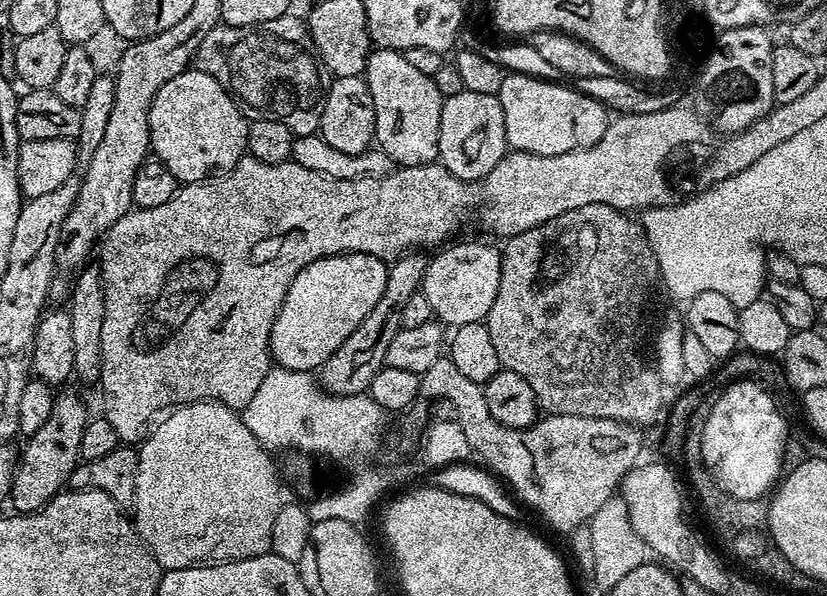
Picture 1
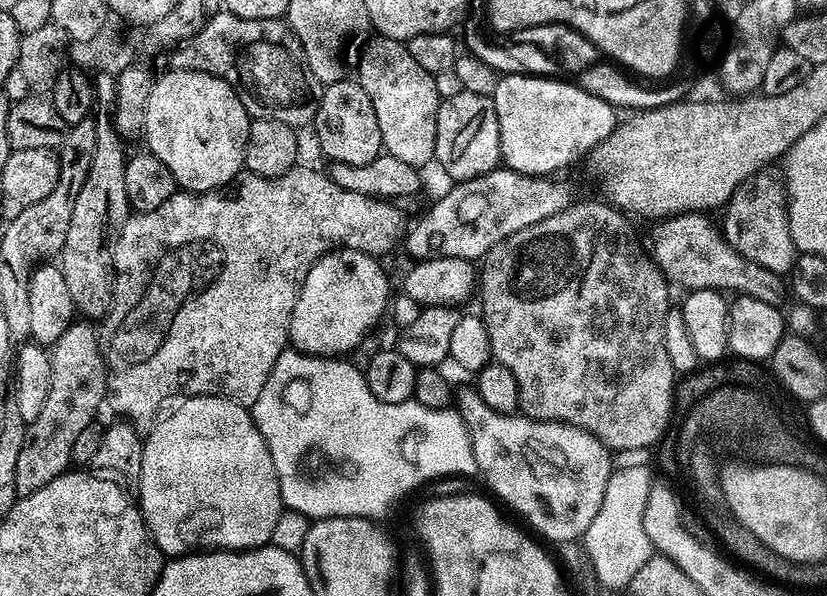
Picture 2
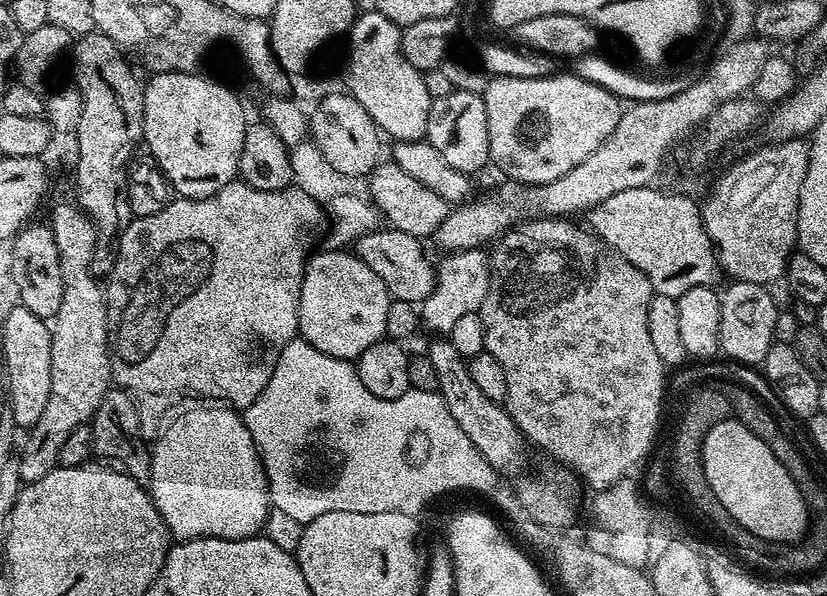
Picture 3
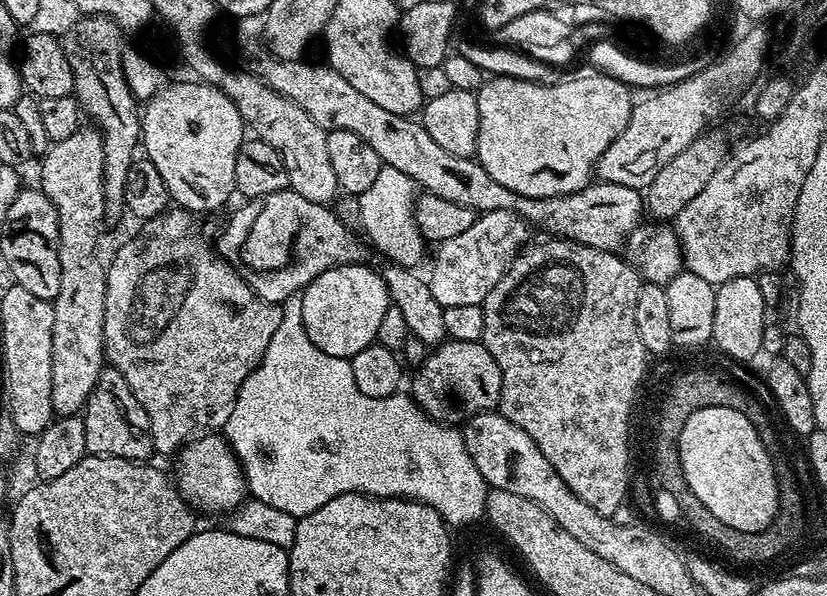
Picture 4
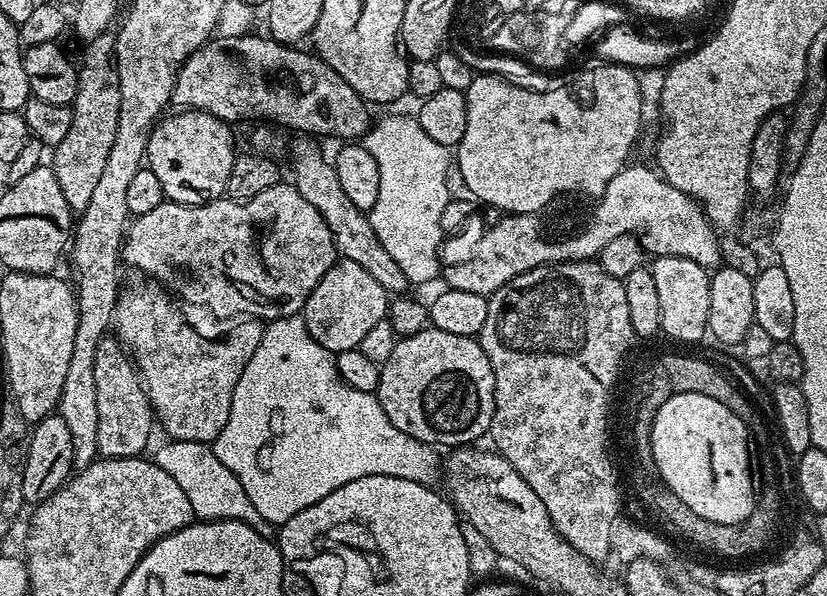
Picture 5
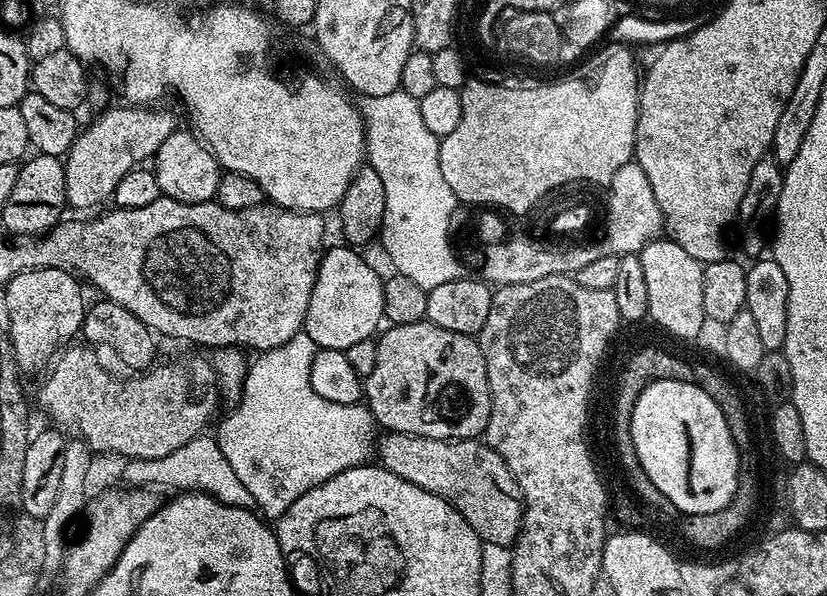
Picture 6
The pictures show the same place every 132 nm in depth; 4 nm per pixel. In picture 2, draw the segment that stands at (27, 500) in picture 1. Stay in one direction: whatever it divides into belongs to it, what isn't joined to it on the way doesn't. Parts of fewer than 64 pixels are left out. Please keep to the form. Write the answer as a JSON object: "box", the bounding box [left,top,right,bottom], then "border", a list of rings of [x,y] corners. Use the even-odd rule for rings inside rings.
{"box":[16,322,108,496],"border":[[[74,322],[62,334],[51,349],[52,369],[50,370],[50,394],[42,406],[42,414],[27,425],[22,442],[22,454],[18,454],[16,480],[20,496],[42,490],[46,482],[54,482],[72,464],[74,438],[86,430],[97,419],[96,407],[105,403],[108,392],[108,369],[104,363],[102,344],[96,341],[96,332],[88,322]]]}

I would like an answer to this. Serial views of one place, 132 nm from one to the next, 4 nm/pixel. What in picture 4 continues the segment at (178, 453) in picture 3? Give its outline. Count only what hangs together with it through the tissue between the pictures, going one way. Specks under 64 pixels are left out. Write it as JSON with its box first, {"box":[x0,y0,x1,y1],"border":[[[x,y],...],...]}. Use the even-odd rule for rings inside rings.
{"box":[176,432,246,511],"border":[[[208,432],[190,440],[177,455],[176,485],[197,509],[233,511],[246,496],[244,472],[223,435]]]}

